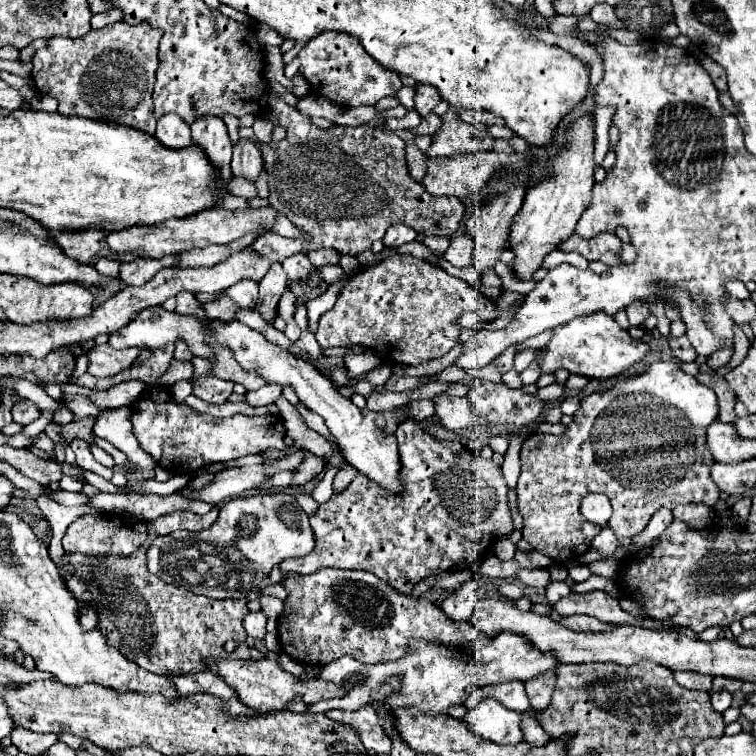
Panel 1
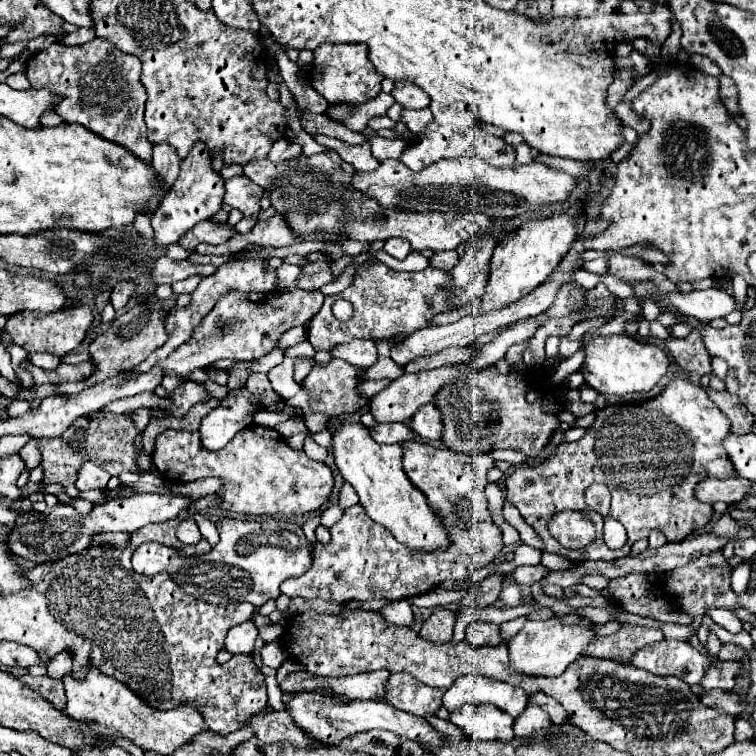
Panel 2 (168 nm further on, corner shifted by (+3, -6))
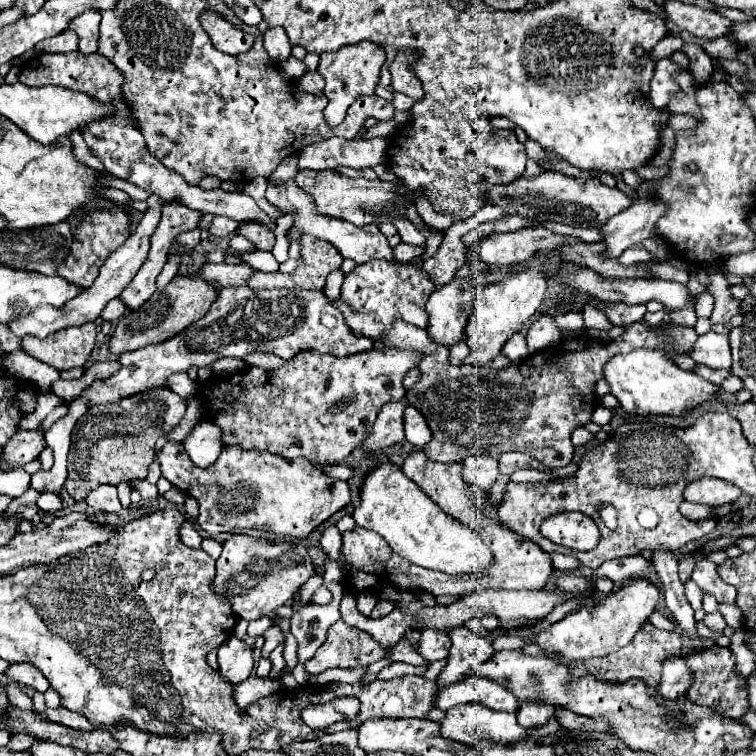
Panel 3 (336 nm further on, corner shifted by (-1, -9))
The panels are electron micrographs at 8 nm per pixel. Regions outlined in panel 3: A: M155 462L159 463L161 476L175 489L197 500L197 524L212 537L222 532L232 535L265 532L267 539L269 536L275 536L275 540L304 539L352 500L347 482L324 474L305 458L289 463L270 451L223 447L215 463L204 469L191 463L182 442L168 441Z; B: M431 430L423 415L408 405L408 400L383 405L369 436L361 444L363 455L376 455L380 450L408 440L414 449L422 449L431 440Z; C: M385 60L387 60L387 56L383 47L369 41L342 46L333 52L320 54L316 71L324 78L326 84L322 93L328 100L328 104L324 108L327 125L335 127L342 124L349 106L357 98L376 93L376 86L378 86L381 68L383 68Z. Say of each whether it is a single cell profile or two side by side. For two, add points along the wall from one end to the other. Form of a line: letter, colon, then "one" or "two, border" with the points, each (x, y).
A: one
B: two, border (408, 405), (402, 413), (404, 438)
C: one

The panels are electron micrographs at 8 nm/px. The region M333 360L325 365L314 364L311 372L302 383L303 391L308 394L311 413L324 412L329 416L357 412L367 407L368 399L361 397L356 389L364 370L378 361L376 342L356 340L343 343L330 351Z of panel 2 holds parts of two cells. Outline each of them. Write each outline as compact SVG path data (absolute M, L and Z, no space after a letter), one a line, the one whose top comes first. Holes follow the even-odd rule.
M356 340L343 343L330 351L333 358L343 359L358 369L367 369L378 361L376 342L371 340Z
M334 358L325 365L314 364L311 372L302 383L303 391L310 397L311 413L324 412L329 416L341 416L342 414L365 409L369 400L361 397L356 389L356 385L362 379L363 374L363 369L358 369L339 358Z

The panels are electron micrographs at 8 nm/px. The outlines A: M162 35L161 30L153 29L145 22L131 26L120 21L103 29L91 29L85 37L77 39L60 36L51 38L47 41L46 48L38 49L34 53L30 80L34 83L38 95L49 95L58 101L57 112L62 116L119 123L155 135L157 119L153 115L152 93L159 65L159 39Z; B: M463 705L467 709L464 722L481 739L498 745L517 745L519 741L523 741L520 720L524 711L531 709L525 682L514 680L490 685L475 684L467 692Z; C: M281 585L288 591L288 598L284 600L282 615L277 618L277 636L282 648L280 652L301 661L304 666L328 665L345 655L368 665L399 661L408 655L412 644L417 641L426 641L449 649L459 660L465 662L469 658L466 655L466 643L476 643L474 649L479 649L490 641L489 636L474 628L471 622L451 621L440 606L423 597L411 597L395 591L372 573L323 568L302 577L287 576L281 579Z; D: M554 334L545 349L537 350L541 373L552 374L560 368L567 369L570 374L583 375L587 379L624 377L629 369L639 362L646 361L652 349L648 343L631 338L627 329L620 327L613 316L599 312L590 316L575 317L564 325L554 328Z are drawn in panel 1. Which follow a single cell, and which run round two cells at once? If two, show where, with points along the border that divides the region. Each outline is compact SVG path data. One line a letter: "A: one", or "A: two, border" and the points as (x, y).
A: one
B: two, border (467, 710), (471, 709), (480, 700), (492, 697), (506, 708), (521, 714)
C: one
D: one

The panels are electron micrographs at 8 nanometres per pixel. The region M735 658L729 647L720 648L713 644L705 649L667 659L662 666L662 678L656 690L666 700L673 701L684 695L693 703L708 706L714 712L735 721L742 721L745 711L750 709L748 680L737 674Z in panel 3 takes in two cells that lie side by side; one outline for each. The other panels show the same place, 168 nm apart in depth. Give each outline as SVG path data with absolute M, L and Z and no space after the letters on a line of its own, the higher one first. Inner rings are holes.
M713 644L705 649L689 651L683 654L686 657L687 667L691 671L692 683L684 695L689 701L708 706L722 716L735 721L742 721L746 710L750 709L748 702L748 680L740 676L735 668L735 654L726 647L720 648Z
M682 654L664 662L662 678L656 690L662 698L673 701L685 695L691 683L691 671L687 667L686 657Z

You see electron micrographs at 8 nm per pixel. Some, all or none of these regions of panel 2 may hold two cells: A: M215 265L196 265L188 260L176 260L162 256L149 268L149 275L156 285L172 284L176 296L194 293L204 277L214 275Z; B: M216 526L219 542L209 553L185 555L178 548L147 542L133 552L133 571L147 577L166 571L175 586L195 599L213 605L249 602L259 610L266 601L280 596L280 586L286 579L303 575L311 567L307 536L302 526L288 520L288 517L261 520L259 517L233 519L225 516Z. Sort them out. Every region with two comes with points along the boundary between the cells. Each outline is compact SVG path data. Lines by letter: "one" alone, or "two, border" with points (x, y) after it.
A: two, border (204, 276), (193, 274), (171, 283)
B: one

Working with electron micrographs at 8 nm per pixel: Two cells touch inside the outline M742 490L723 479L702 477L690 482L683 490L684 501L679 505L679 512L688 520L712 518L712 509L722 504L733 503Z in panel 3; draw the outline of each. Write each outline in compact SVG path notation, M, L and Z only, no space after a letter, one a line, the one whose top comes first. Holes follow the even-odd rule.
M702 477L690 482L683 490L684 501L703 504L714 509L722 504L733 503L740 496L742 490L723 479Z
M682 501L679 505L679 512L688 520L703 520L712 518L712 508L703 504L694 504Z

